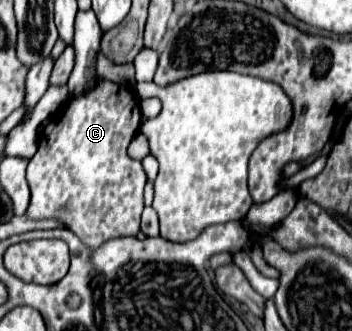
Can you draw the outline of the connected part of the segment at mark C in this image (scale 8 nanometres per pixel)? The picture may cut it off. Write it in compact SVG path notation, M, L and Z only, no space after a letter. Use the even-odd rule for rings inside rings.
M99 79L89 93L69 99L41 131L39 149L29 161L31 201L25 217L57 219L89 249L115 237L137 235L147 175L141 161L127 155L127 147L139 123L141 113L133 87Z

